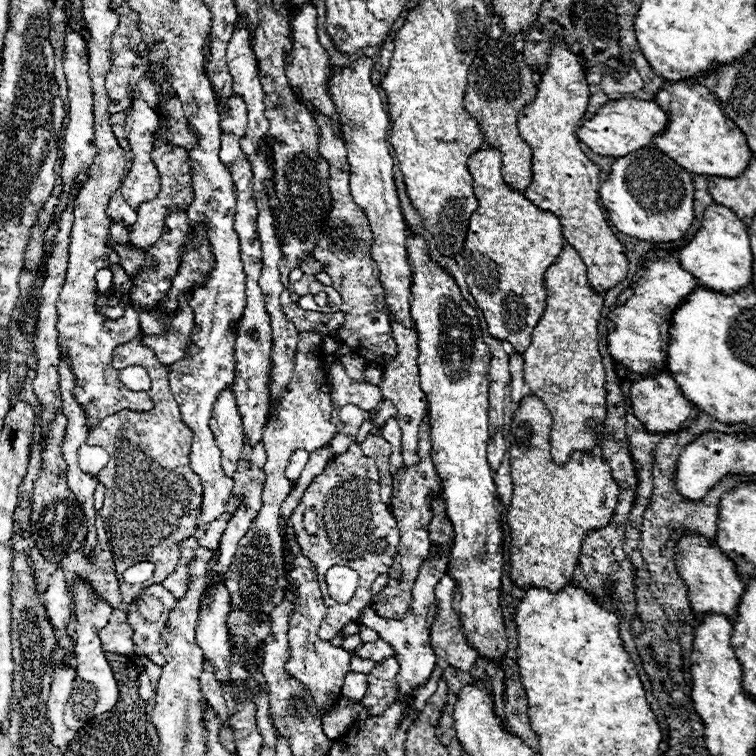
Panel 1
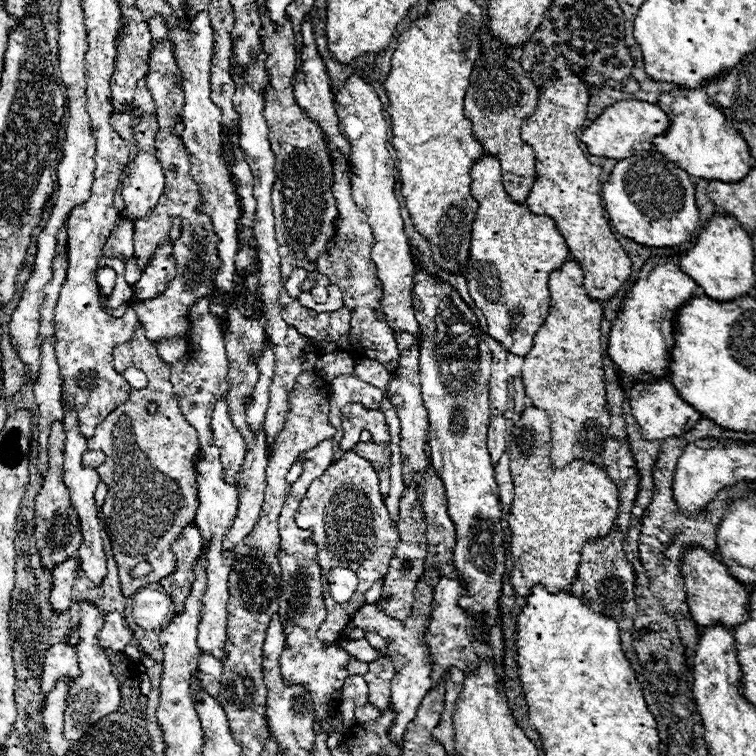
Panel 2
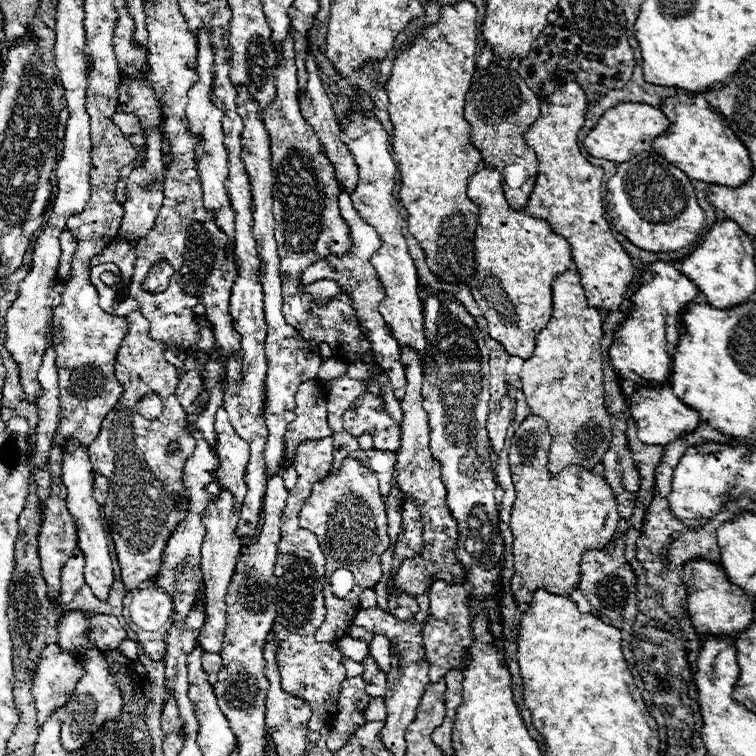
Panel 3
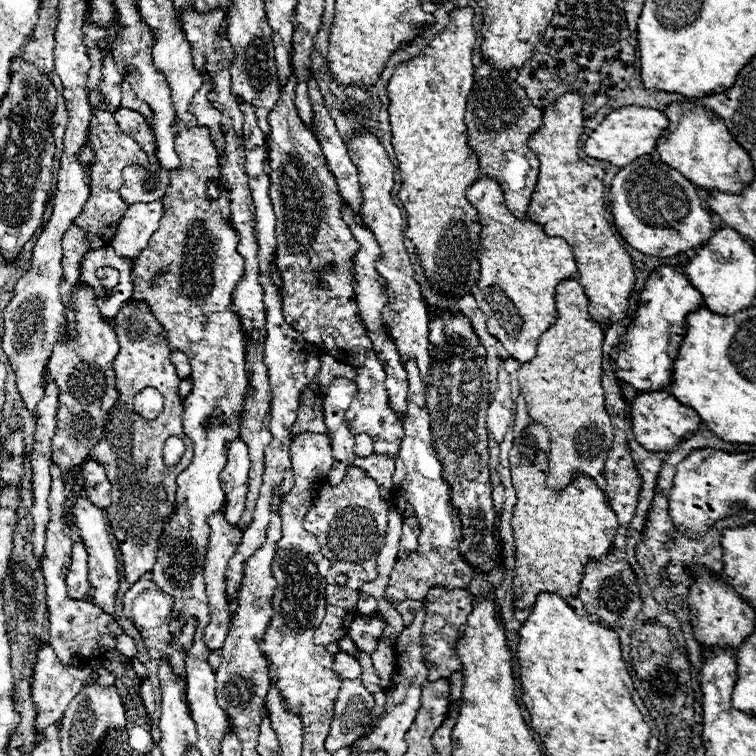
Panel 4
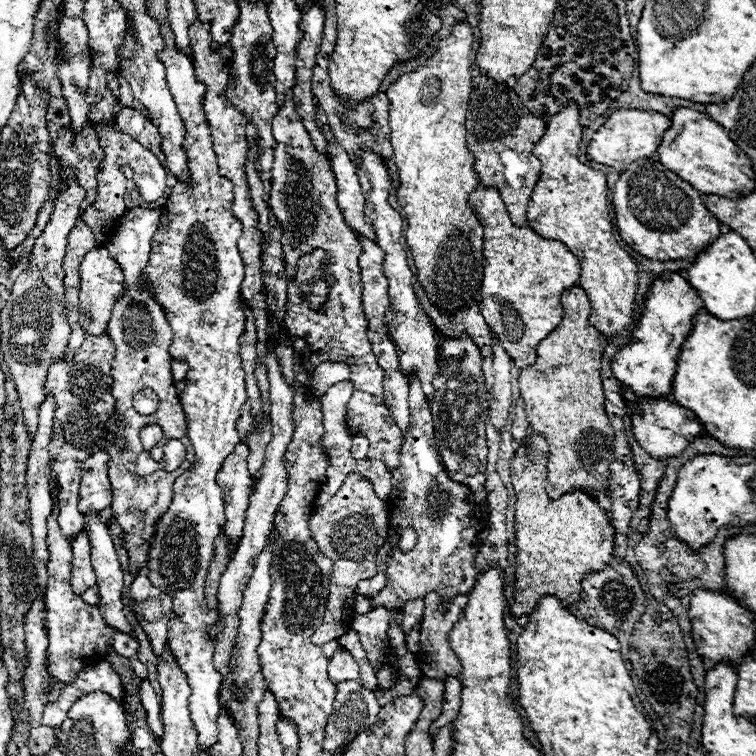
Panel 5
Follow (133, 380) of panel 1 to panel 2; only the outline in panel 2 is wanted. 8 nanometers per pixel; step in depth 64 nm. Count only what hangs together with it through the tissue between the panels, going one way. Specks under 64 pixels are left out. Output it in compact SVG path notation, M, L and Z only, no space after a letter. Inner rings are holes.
M129 368L123 373L123 377L130 384L131 387L140 390L140 388L146 388L148 386L148 380L146 380L146 374L136 368Z

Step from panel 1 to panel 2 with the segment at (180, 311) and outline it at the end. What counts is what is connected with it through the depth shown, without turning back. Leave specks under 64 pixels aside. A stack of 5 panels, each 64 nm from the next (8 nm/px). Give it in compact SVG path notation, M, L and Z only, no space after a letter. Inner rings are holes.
M172 336L172 338L160 338L156 340L156 348L158 348L158 356L166 362L172 364L178 358L184 356L184 352L188 350L188 338L184 336Z

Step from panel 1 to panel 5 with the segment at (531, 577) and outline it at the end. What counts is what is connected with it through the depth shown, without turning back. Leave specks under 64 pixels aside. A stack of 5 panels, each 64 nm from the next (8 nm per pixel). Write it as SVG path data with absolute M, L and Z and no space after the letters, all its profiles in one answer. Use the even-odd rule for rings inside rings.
M532 432L524 438L514 456L512 456L512 484L516 490L516 578L514 578L514 602L510 606L512 616L530 616L534 606L542 596L556 596L560 600L578 602L582 594L582 580L584 574L592 570L604 570L612 556L612 542L614 542L614 526L608 520L606 512L600 508L598 500L584 490L572 490L560 496L558 500L550 500L544 482L546 482L546 464L548 464L548 444L542 434Z

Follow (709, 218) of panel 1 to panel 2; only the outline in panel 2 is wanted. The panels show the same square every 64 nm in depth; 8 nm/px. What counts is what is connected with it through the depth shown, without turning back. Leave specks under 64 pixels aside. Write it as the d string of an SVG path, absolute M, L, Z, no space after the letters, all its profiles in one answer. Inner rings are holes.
M716 212L704 232L698 234L694 246L684 252L680 260L680 270L688 272L688 276L710 296L716 300L732 300L742 294L752 292L754 286L754 250L750 244L748 232L742 228L742 224L726 214Z

